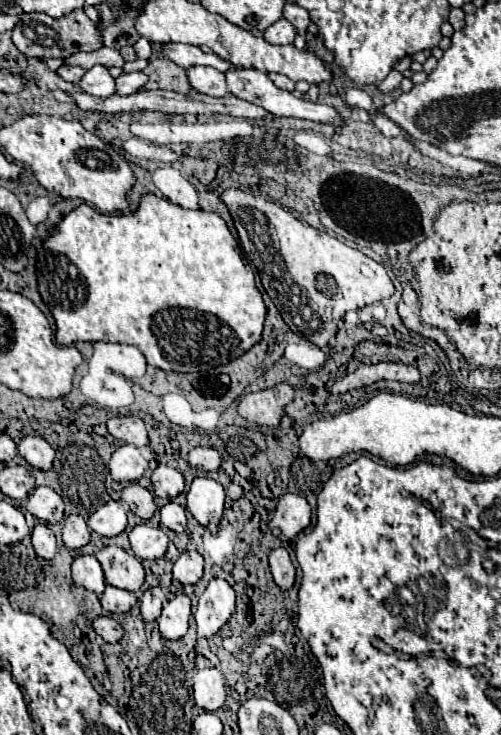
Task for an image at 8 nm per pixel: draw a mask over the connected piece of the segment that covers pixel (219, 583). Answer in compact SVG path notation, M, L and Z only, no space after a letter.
M214 577L202 593L196 607L196 625L200 637L212 637L234 613L234 589L226 579Z

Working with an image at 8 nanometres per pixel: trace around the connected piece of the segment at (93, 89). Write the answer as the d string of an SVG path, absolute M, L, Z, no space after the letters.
M96 65L96 67L88 69L80 81L80 87L84 93L104 97L104 99L116 93L116 81L104 65Z

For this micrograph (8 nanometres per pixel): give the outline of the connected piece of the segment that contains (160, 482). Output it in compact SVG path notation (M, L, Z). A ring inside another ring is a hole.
M158 465L152 473L152 487L154 487L154 495L162 499L172 499L184 491L184 477L174 467Z

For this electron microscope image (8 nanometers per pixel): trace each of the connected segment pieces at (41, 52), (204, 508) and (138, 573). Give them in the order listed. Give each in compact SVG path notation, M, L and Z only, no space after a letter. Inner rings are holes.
M82 9L72 11L60 19L54 19L46 13L26 13L16 23L12 31L12 41L26 57L38 57L38 59L50 59L50 57L68 59L78 51L96 51L104 45L98 23L94 23Z
M196 477L188 489L188 511L200 525L216 531L216 525L224 511L222 485L210 477Z
M116 545L102 547L96 553L96 559L104 569L104 577L108 585L114 585L118 589L126 589L132 593L136 593L142 587L144 567L138 557L126 553L122 547L116 547Z

